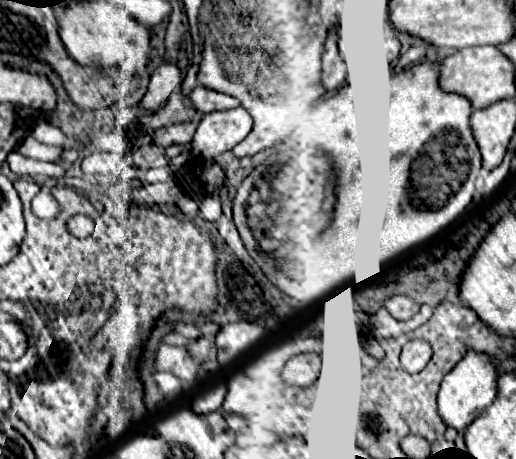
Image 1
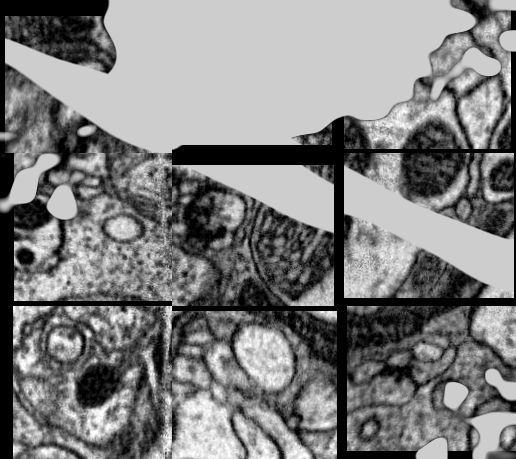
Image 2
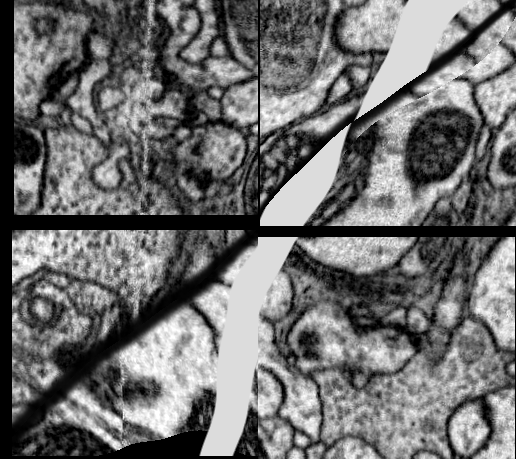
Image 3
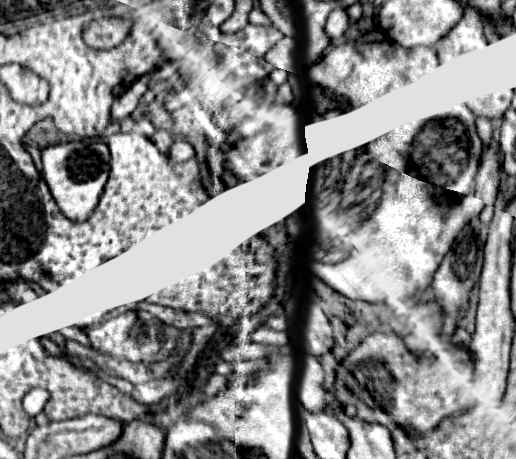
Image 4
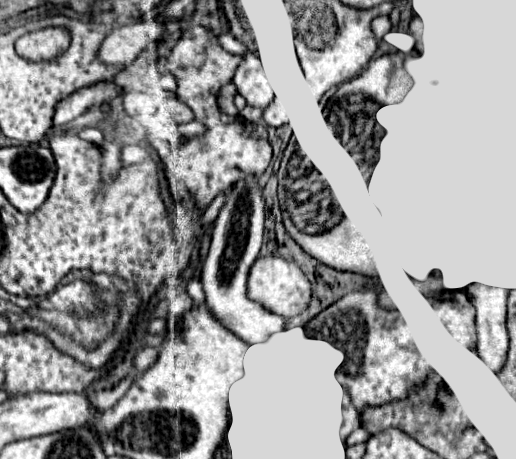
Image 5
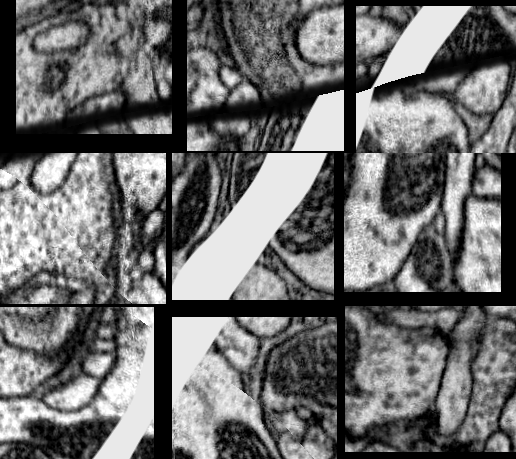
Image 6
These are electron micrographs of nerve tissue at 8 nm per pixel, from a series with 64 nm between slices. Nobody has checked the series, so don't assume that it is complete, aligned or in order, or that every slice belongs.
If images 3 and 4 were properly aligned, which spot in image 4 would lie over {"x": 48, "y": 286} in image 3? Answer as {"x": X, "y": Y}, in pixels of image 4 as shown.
{"x": 140, "y": 313}

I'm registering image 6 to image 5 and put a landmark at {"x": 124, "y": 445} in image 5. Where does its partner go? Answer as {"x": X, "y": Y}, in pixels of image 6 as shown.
{"x": 84, "y": 456}

